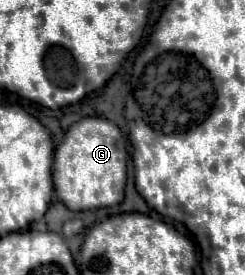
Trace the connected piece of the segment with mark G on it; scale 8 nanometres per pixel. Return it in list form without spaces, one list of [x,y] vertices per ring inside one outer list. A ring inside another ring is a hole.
[[[83,117],[67,129],[63,143],[55,149],[53,183],[57,197],[71,211],[111,207],[121,203],[127,181],[125,161],[127,151],[119,127],[105,117]]]

